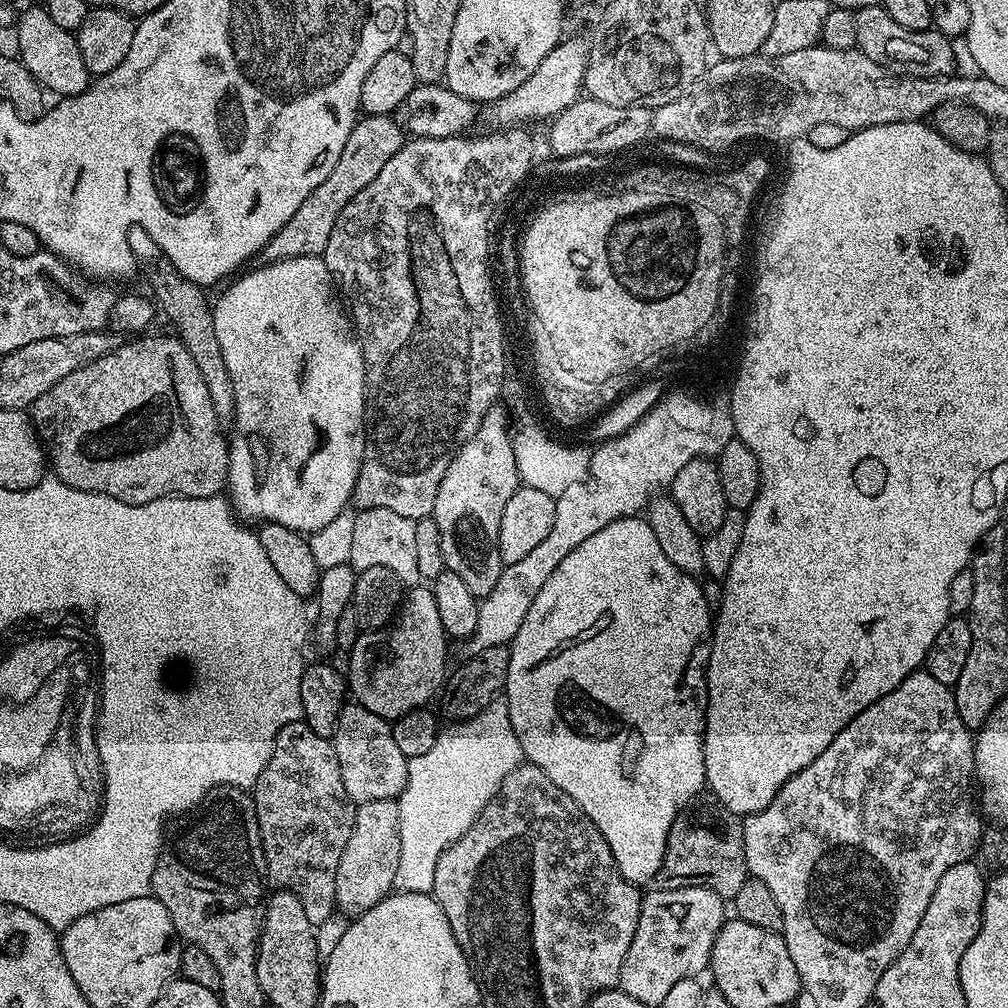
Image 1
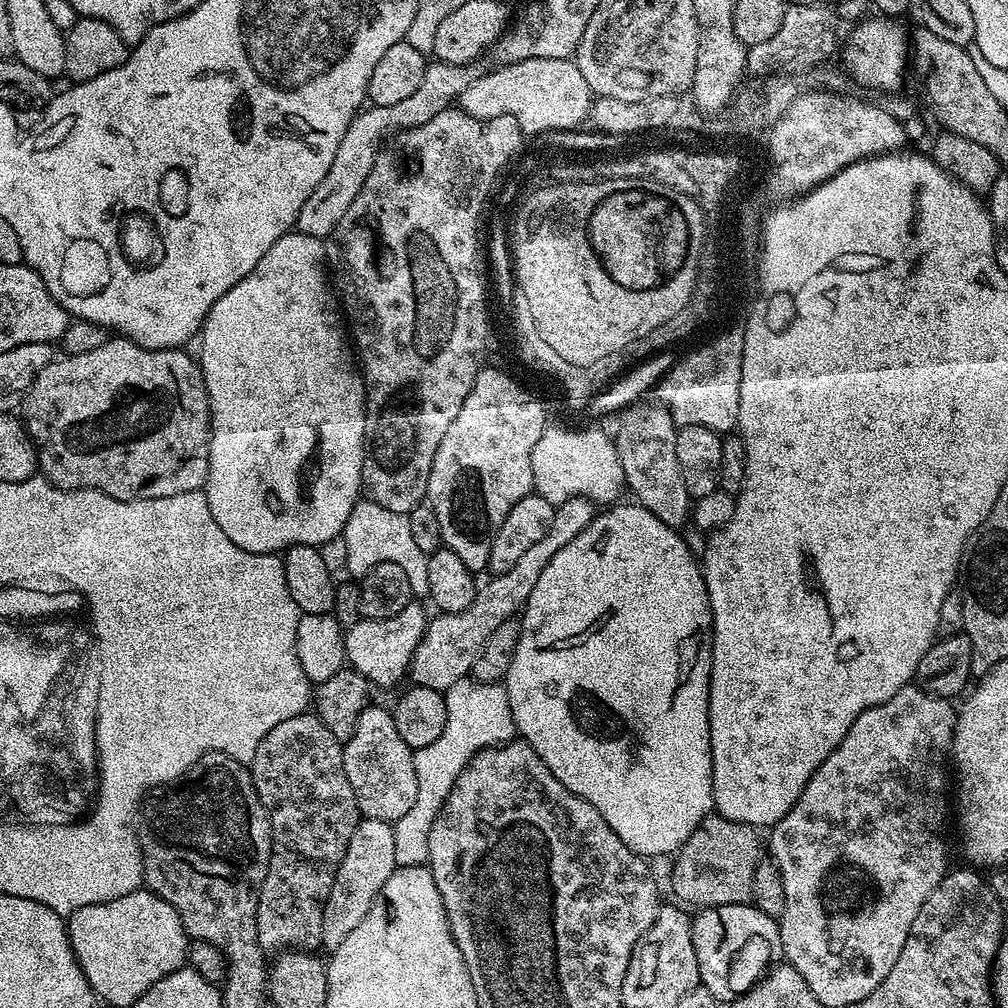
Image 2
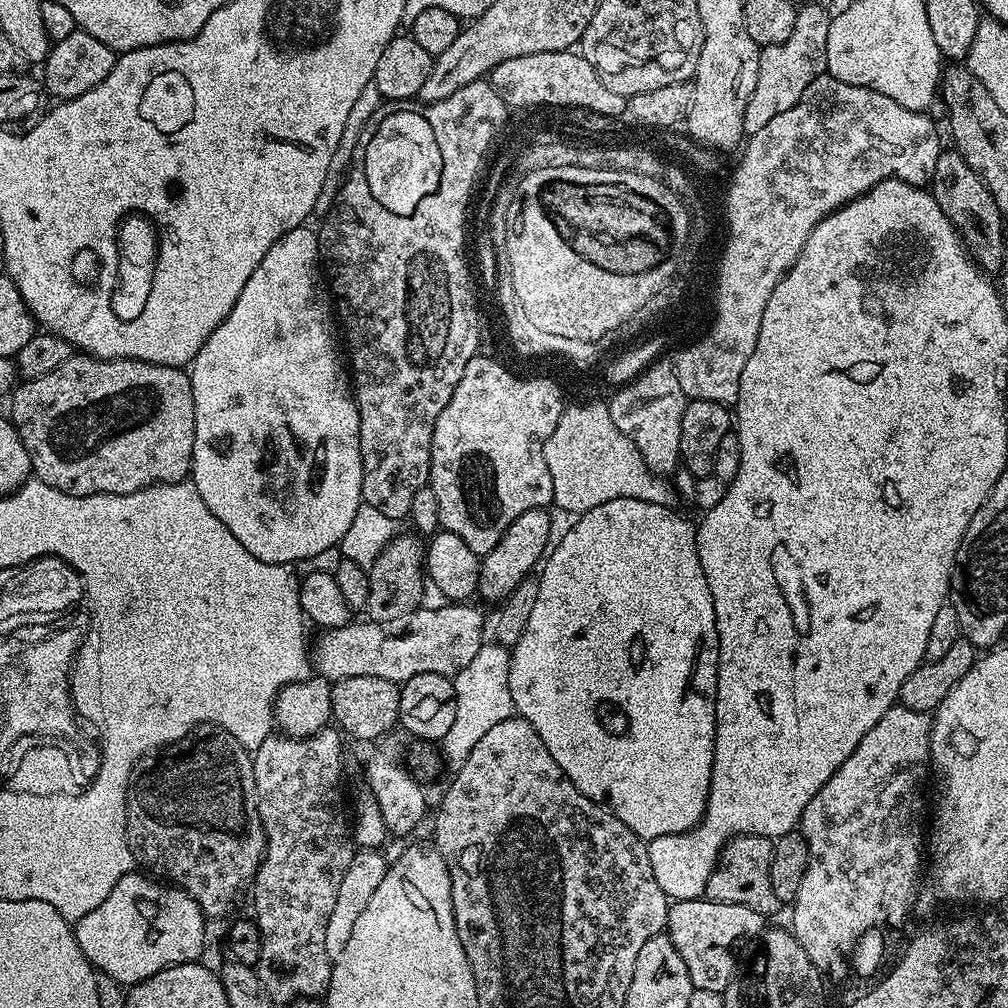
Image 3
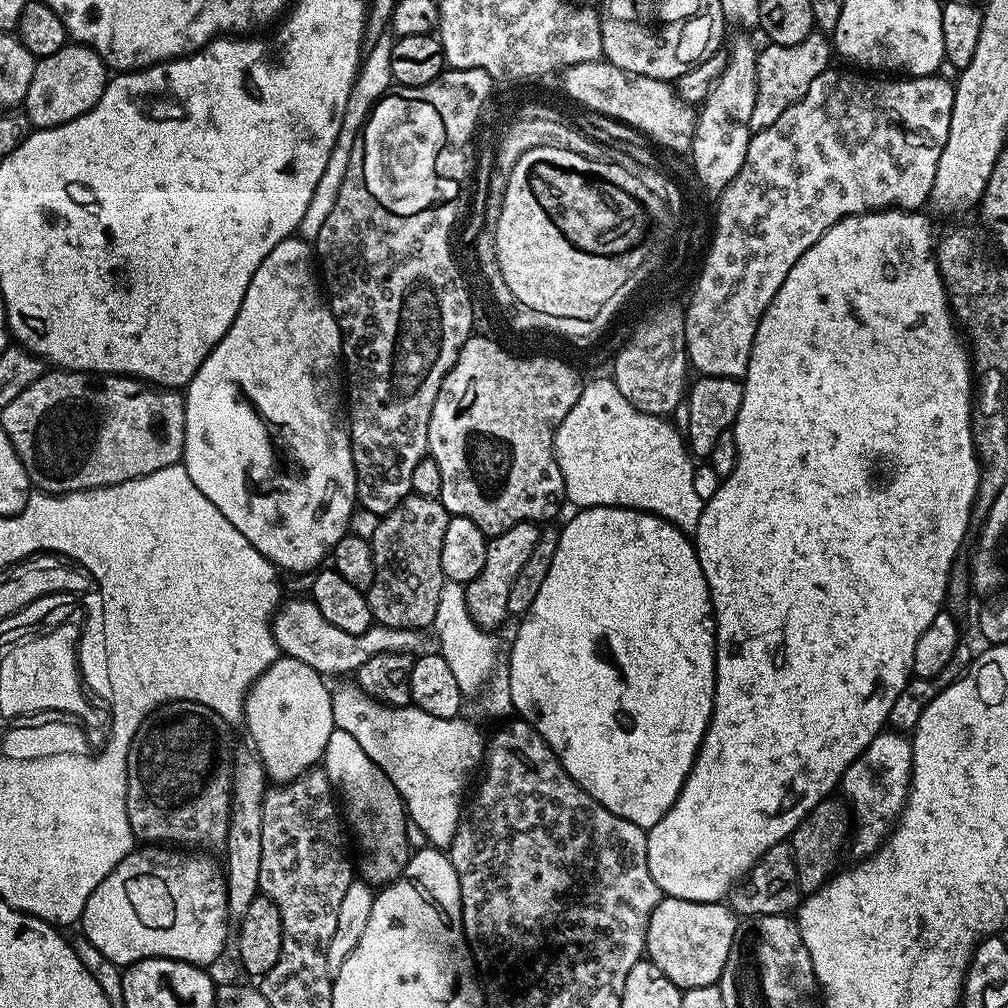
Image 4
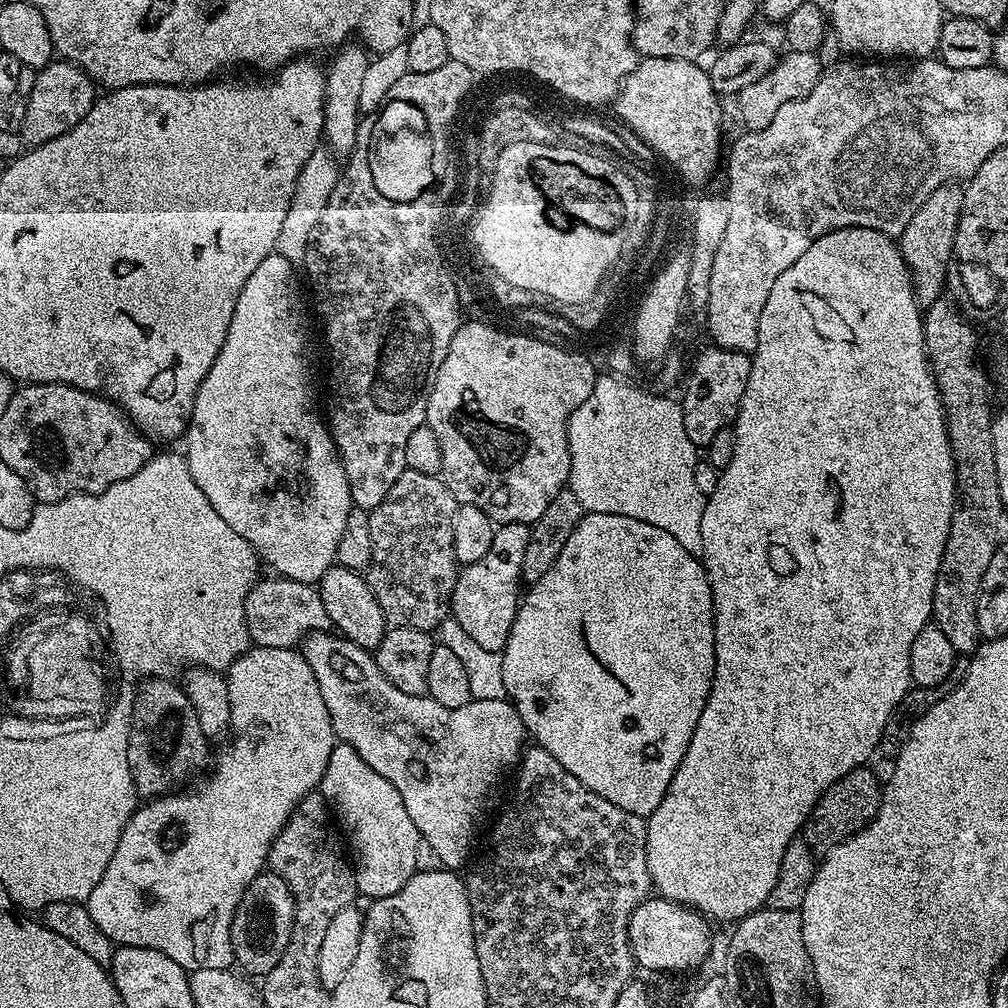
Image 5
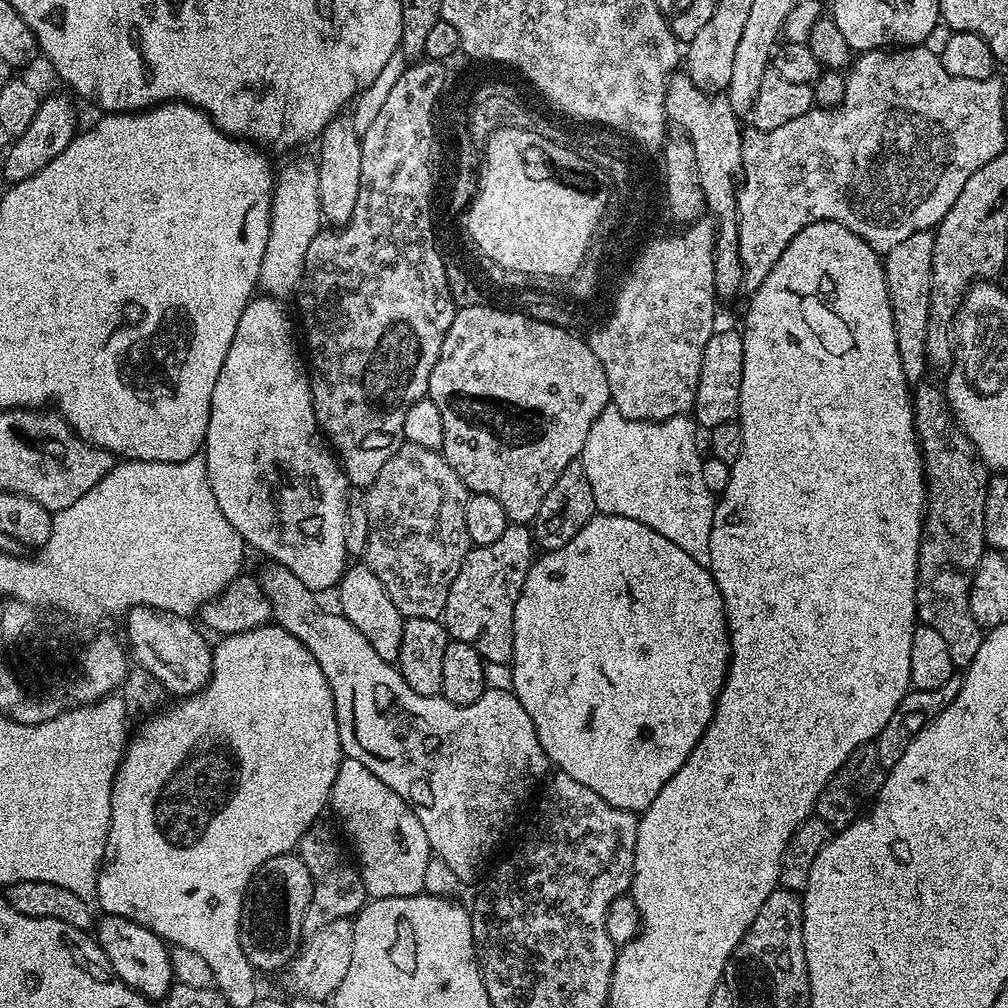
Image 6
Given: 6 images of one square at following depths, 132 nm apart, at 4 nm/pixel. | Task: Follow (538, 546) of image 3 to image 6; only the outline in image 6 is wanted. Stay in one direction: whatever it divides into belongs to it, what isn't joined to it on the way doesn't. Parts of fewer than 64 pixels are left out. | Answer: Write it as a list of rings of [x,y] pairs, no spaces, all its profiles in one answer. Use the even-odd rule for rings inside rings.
[[[509,523],[498,542],[469,550],[446,598],[442,623],[449,637],[474,646],[487,663],[508,664],[514,654],[514,606],[533,559],[534,532],[527,524]]]

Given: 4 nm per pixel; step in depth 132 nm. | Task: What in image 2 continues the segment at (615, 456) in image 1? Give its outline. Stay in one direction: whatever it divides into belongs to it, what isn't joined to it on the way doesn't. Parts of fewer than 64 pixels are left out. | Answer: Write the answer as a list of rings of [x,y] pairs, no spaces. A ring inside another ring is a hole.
[[[726,336],[719,343],[689,356],[676,371],[666,373],[658,385],[659,399],[680,428],[706,426],[728,434],[738,425],[738,386],[742,386],[740,370],[741,336]],[[581,496],[570,498],[566,502],[555,505],[554,522],[550,522],[550,530],[542,534],[542,539],[531,549],[522,554],[522,559],[506,574],[492,576],[489,584],[481,583],[476,589],[474,602],[461,612],[440,612],[428,621],[428,629],[424,631],[422,642],[412,655],[410,680],[417,688],[429,688],[445,693],[450,686],[465,679],[474,666],[474,658],[478,658],[478,650],[502,626],[502,622],[513,619],[523,609],[524,603],[530,598],[530,590],[538,582],[542,570],[546,570],[546,562],[562,550],[569,542],[574,542],[586,526],[590,526],[592,519],[598,514],[595,503]]]

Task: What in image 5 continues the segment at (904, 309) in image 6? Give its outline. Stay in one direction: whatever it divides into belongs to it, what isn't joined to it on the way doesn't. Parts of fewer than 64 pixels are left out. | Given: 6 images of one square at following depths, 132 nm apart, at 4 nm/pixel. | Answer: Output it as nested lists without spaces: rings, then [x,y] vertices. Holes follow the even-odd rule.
[[[951,183],[943,184],[938,190],[934,190],[934,194],[930,194],[930,198],[926,198],[926,202],[922,202],[922,206],[918,206],[918,214],[910,218],[906,230],[898,238],[900,253],[912,275],[916,303],[921,309],[927,310],[935,300],[941,299],[945,291],[961,210],[961,189]]]

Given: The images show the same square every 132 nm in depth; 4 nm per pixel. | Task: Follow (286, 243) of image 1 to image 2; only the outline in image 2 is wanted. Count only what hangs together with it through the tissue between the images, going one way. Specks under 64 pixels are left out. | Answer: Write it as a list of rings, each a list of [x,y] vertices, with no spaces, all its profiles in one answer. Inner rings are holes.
[[[432,62],[425,67],[422,82],[418,85],[418,90],[410,94],[410,98],[394,106],[372,104],[357,112],[342,134],[342,142],[338,142],[338,151],[334,154],[334,162],[330,162],[330,170],[326,170],[326,178],[322,178],[322,182],[314,186],[314,194],[310,194],[310,198],[306,198],[306,203],[302,205],[302,210],[298,210],[295,231],[307,236],[331,237],[338,222],[342,222],[342,214],[350,210],[350,202],[358,198],[358,190],[362,190],[376,161],[376,154],[381,151],[385,141],[393,134],[413,127],[414,122],[429,120],[439,112],[453,107],[462,90],[466,90],[466,86],[470,86],[470,82],[477,80],[480,75],[481,69],[476,66]]]

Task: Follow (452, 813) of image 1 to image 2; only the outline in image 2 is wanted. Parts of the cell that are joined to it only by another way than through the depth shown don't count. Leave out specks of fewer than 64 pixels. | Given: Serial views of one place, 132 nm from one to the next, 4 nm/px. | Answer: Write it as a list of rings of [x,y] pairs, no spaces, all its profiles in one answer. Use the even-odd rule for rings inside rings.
[[[471,678],[459,680],[454,686],[450,686],[444,693],[446,702],[446,730],[438,734],[430,746],[422,746],[412,753],[414,758],[414,774],[418,774],[418,798],[414,798],[414,806],[410,811],[402,814],[393,824],[394,830],[394,858],[399,867],[414,866],[415,864],[427,865],[428,843],[430,842],[430,830],[438,818],[438,814],[444,805],[444,799],[450,794],[456,779],[462,774],[462,770],[468,767],[468,763],[477,752],[484,748],[499,748],[500,745],[508,743],[517,735],[516,723],[510,714],[510,698],[508,691],[500,682],[477,682]]]

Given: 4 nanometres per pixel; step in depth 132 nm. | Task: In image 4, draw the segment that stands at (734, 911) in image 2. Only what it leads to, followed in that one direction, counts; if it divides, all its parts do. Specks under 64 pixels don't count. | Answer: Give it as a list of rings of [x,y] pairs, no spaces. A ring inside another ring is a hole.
[[[664,896],[658,902],[658,906],[654,906],[654,914],[650,914],[650,926],[646,928],[646,946],[644,951],[647,959],[654,962],[654,966],[658,966],[658,970],[662,970],[662,974],[666,974],[666,978],[670,978],[670,982],[674,982],[674,986],[680,989],[693,988],[694,986],[710,986],[711,984],[720,983],[720,975],[726,966],[726,962],[730,958],[730,950],[734,946],[738,935],[738,921],[737,913],[733,912],[727,903],[717,902],[715,904],[707,904],[706,902],[690,902],[682,898],[674,898],[673,896]]]

